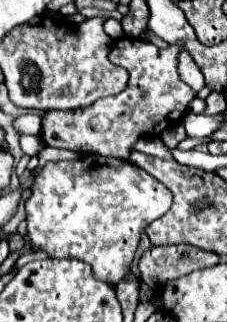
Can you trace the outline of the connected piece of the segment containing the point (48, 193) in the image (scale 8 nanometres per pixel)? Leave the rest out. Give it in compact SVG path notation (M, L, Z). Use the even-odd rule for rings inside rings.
M86 154L78 160L48 162L38 174L34 174L32 194L26 200L26 224L30 250L46 252L50 258L76 258L92 266L92 272L102 282L118 284L134 260L140 236L146 226L166 214L172 206L172 192L152 178L136 164L120 158Z

